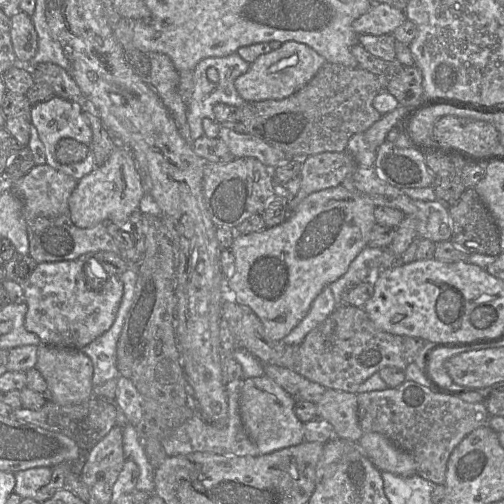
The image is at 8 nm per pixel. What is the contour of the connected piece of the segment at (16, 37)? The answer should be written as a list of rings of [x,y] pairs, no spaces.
[[[21,11],[11,18],[11,39],[20,64],[28,64],[37,51],[37,33],[29,16]]]

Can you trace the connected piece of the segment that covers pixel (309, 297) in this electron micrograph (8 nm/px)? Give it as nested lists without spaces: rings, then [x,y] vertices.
[[[340,185],[308,195],[298,204],[292,214],[284,222],[277,226],[265,228],[259,232],[250,233],[247,235],[236,234],[231,247],[231,251],[235,257],[235,262],[231,278],[227,282],[228,293],[232,295],[232,299],[236,303],[241,306],[249,307],[258,316],[263,324],[265,333],[270,339],[274,341],[281,341],[305,317],[311,304],[323,291],[323,289],[343,276],[348,271],[351,262],[365,247],[367,247],[370,231],[376,224],[374,217],[375,208],[375,204],[367,196],[357,195]]]

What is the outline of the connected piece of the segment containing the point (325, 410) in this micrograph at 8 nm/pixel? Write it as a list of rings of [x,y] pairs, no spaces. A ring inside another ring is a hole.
[[[326,389],[315,404],[317,418],[328,421],[336,437],[352,442],[358,442],[362,437],[356,393]]]

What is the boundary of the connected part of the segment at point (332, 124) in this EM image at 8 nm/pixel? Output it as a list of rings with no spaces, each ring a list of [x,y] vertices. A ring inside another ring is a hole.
[[[326,62],[299,91],[281,100],[245,102],[241,107],[241,122],[251,134],[284,152],[293,160],[302,160],[323,152],[343,152],[351,136],[366,132],[381,114],[374,108],[374,98],[382,91],[382,78],[362,69]]]

